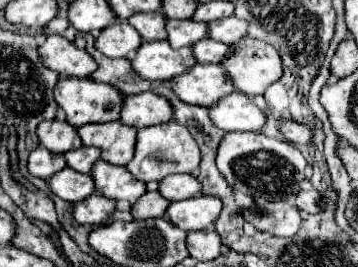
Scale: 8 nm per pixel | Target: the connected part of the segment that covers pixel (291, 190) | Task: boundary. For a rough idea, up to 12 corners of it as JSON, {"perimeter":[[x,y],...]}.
{"perimeter":[[227,132],[217,168],[253,198],[289,200],[307,160],[261,132]]}

